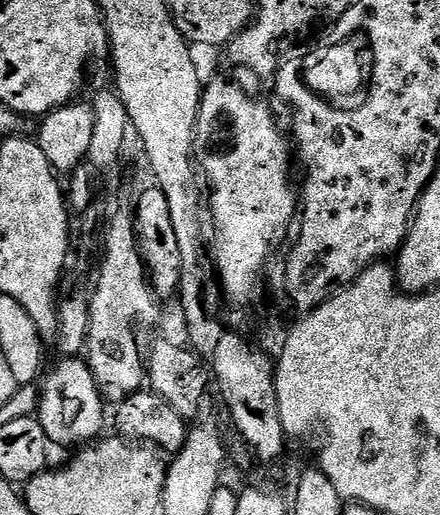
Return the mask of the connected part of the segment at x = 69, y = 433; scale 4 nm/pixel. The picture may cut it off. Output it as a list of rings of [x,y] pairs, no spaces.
[[[60,358],[43,387],[37,418],[52,444],[71,447],[74,443],[87,445],[98,440],[103,431],[103,403],[105,396],[93,377],[91,368],[82,358]]]

